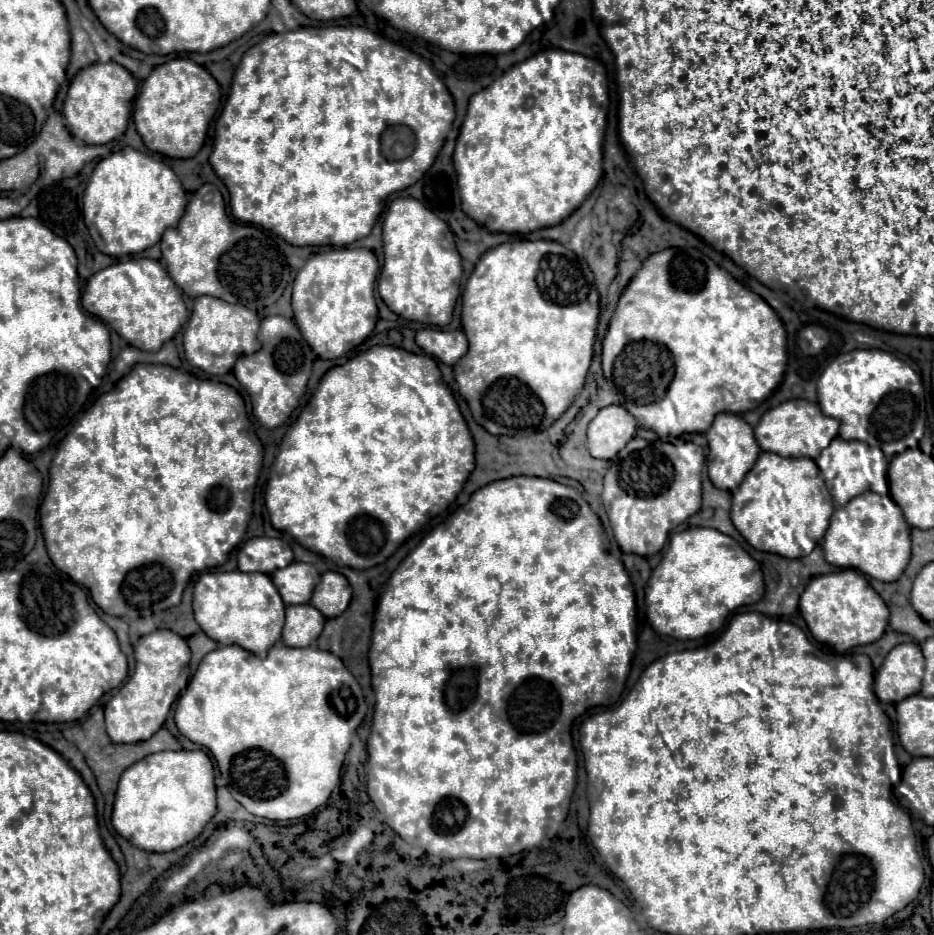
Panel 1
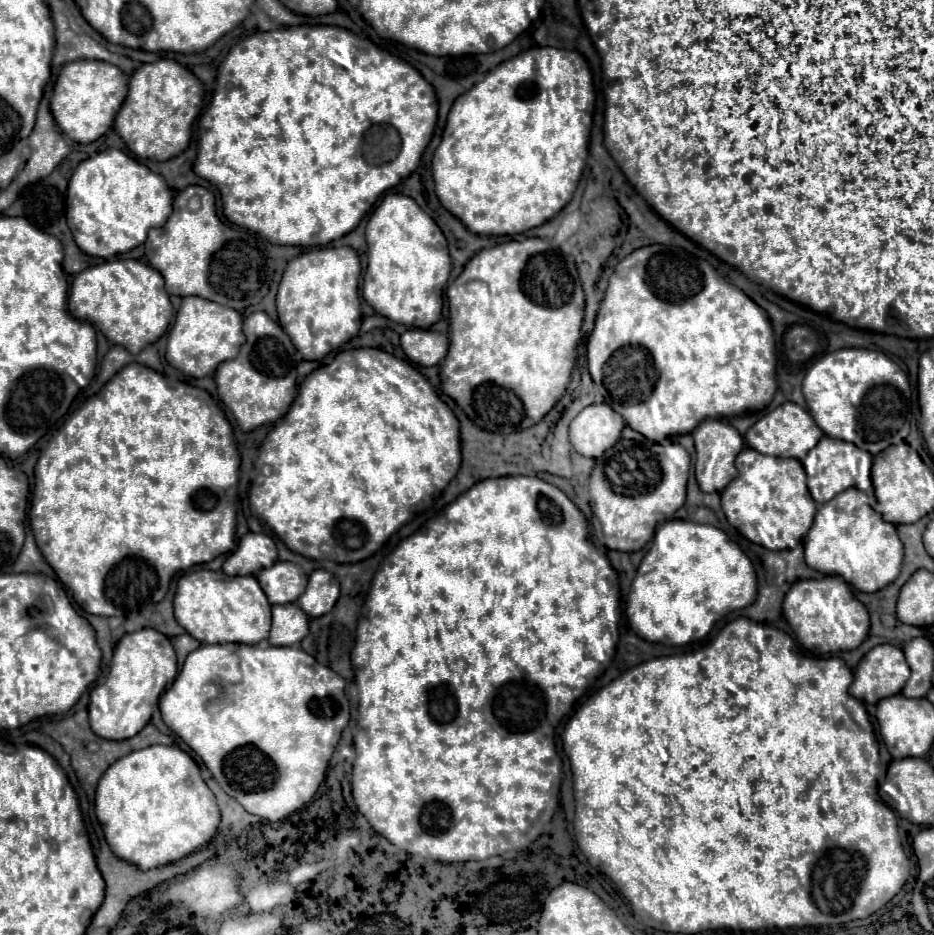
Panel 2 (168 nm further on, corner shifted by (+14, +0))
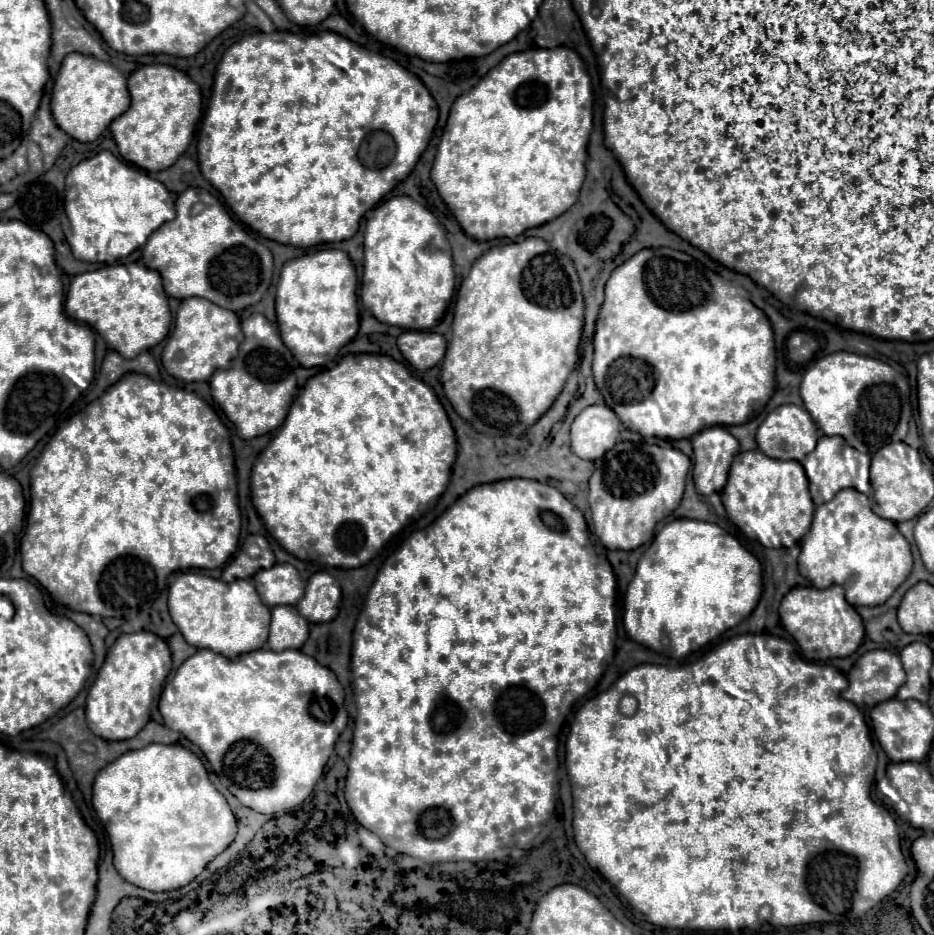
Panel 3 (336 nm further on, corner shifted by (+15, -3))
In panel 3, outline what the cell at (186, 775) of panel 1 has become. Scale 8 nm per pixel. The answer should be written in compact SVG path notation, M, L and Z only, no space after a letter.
M151 743L103 767L93 783L93 807L107 829L115 869L125 881L149 891L171 891L187 885L215 855L231 845L237 833L237 819L225 797L209 781L201 759L181 745Z

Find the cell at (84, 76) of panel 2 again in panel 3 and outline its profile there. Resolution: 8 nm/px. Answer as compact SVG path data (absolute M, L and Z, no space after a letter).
M69 53L63 59L61 69L55 77L53 99L51 99L51 113L55 123L67 135L71 135L81 143L95 141L115 117L127 111L131 99L125 83L127 83L125 75L111 63L81 53Z

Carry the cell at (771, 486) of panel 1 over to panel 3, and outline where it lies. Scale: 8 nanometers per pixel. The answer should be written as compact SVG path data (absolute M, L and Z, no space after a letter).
M745 451L733 459L729 479L721 491L729 519L763 547L793 547L811 527L815 505L809 495L805 469L797 461L779 461L761 451Z

